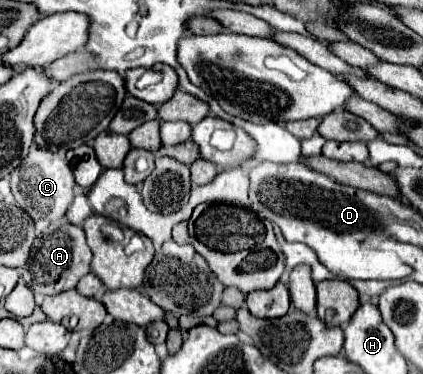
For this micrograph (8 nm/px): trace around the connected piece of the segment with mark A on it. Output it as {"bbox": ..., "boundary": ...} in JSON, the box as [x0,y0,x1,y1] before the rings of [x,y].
{"bbox":[22,223,92,295],"boundary":[[[62,223],[54,231],[48,231],[34,241],[30,259],[22,271],[22,279],[36,293],[56,295],[76,287],[78,279],[90,271],[90,259],[92,259],[92,251],[86,245],[84,229],[72,223]]]}

